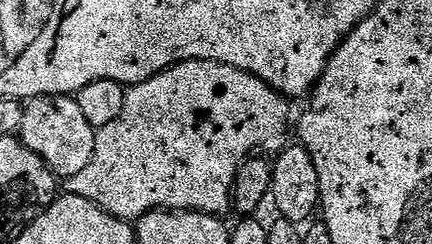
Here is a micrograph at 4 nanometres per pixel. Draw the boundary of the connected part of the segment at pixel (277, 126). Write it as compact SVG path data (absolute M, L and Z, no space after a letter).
M181 61L127 89L121 115L109 127L97 130L93 159L89 159L85 171L66 178L66 192L89 199L89 203L128 223L156 211L223 215L232 208L235 178L244 161L256 151L278 154L288 144L287 116L291 109L287 105L288 98L283 94L261 79L237 71L237 67Z

